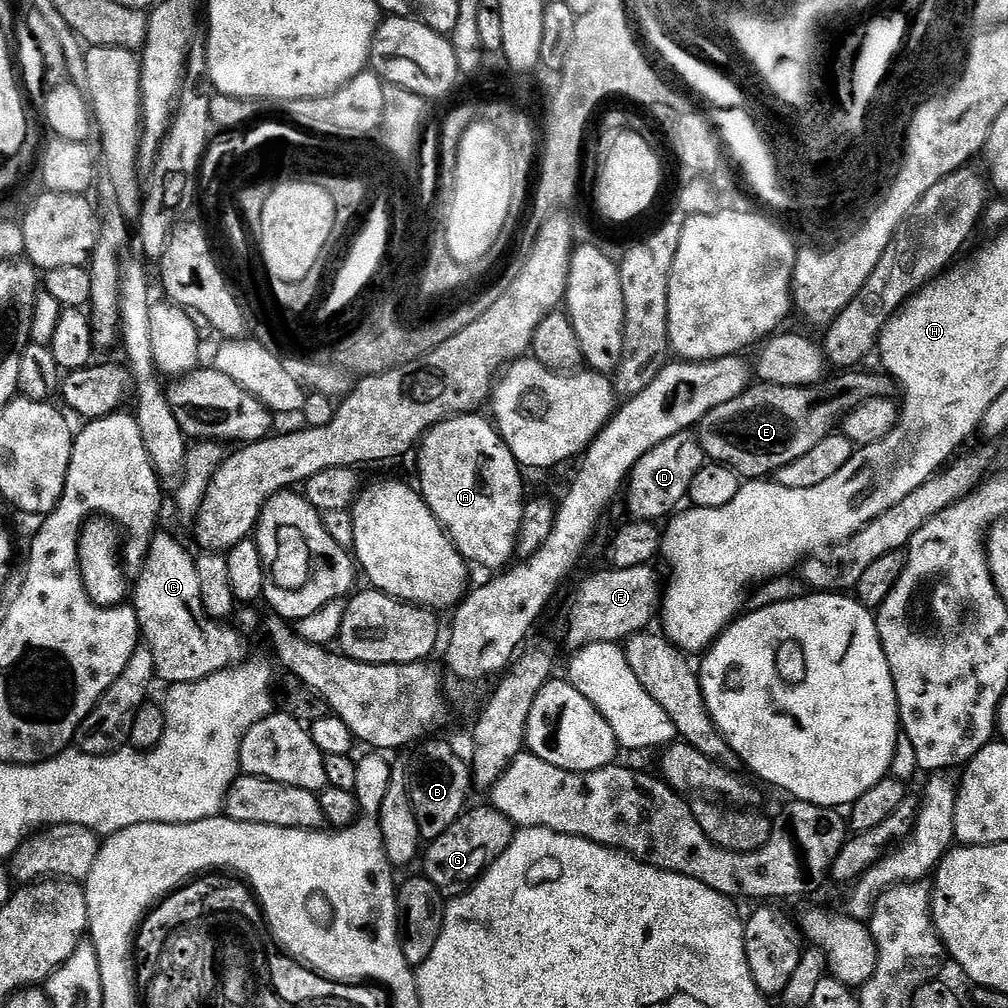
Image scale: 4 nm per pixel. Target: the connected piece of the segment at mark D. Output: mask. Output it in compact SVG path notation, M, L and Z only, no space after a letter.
M691 431L679 432L665 444L660 444L646 454L634 466L632 475L626 481L628 512L636 522L659 522L671 517L685 503L691 480L706 464L706 453L700 447L699 439Z

